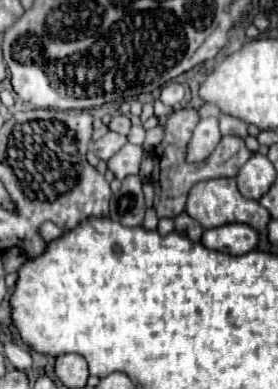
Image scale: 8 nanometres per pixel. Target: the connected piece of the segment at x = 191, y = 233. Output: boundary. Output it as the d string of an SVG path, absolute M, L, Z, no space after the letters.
M181 213L175 217L175 231L195 243L201 241L201 235L203 235L203 227L199 221L191 219L187 213Z

